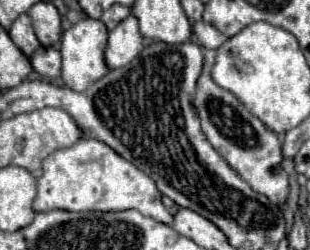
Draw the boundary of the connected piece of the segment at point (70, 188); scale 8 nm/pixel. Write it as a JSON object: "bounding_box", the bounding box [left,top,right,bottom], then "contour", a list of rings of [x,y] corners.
{"bounding_box":[34,138,174,224],"contour":[[[78,138],[76,144],[68,148],[54,150],[42,160],[44,174],[38,178],[38,196],[34,200],[36,212],[48,210],[138,210],[144,216],[150,216],[162,224],[172,224],[174,214],[162,204],[162,194],[156,188],[156,182],[142,174],[132,162],[126,162],[120,154],[110,150],[104,142],[94,138]]]}

